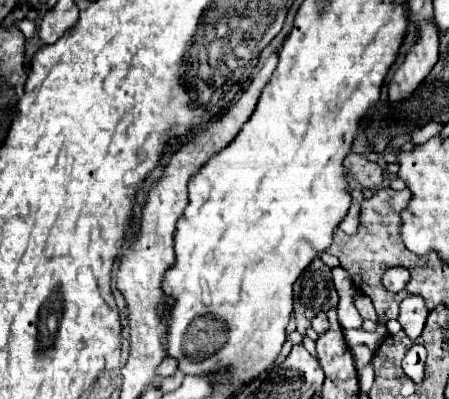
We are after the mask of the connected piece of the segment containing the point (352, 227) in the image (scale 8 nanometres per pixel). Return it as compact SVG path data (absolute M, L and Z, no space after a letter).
M351 191L351 195L353 195L353 203L351 203L351 209L349 209L349 213L347 213L347 217L345 217L345 221L341 221L341 231L345 231L345 233L349 233L349 235L355 235L357 231L359 231L359 217L361 217L361 201L363 201L363 195L361 195L361 191Z

